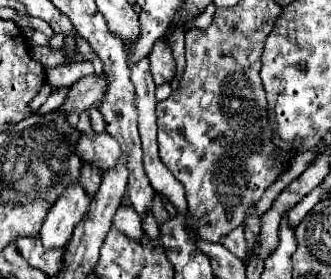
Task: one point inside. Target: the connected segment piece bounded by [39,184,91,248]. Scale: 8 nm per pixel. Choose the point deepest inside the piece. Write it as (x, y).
(67, 212)

